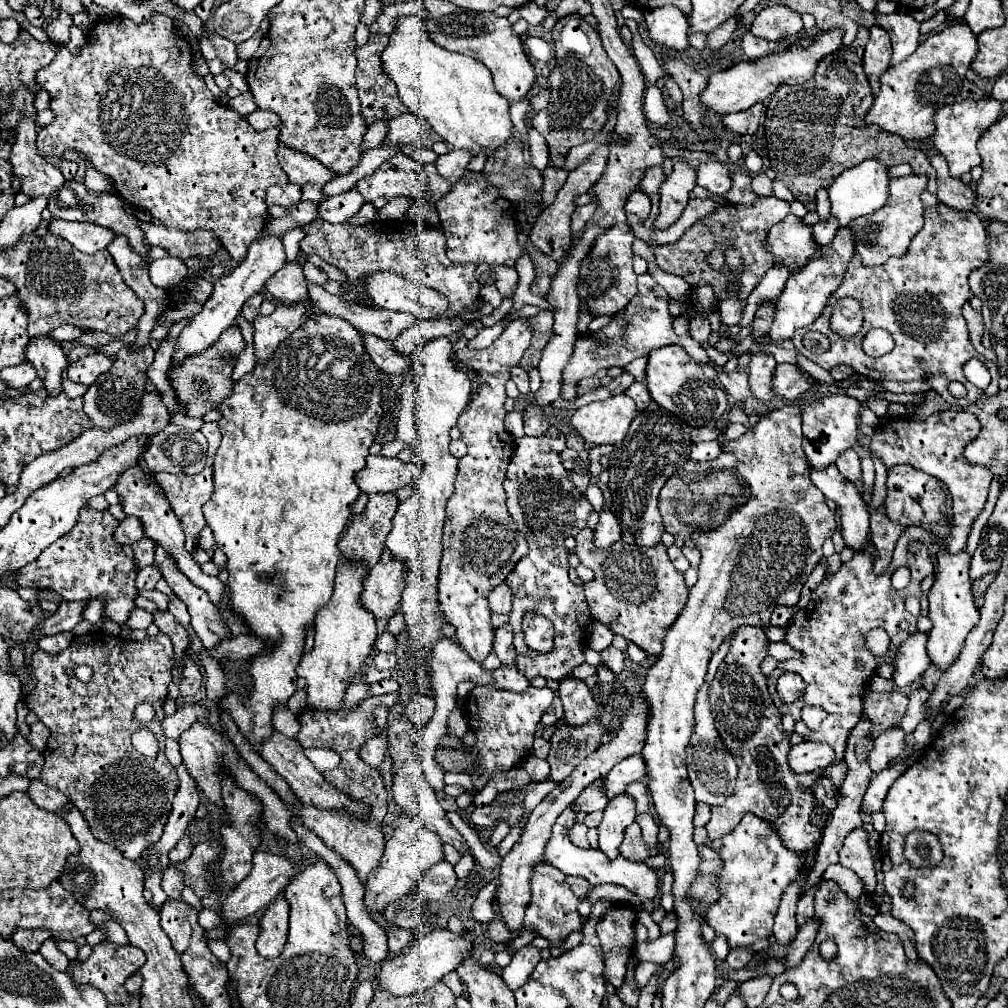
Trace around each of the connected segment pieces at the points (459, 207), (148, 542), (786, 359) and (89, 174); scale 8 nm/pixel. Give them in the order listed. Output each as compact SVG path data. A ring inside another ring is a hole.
M465 173L451 191L437 203L441 229L447 237L447 257L455 263L489 263L513 267L521 247L517 243L517 227L509 211L509 203L491 187L483 175ZM453 195L459 195L453 201Z
M143 537L139 543L133 545L137 567L145 567L145 565L151 565L153 563L155 547L157 547L157 543L153 539L149 539L149 537Z
M762 342L760 348L769 354L772 354L778 364L797 363L797 354L794 350L777 347L767 342Z
M79 153L79 157L84 160L87 169L85 172L85 182L84 185L95 192L102 193L102 192L109 192L112 188L114 189L114 183L110 177L99 173L92 164L87 160L83 153Z

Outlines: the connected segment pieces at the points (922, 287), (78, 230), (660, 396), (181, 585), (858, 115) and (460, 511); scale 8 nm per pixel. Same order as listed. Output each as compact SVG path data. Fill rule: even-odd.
M937 205L937 207L925 209L925 225L913 237L905 255L891 257L885 265L879 265L879 267L863 267L859 255L857 253L853 255L843 283L829 299L821 317L815 323L795 331L793 343L807 359L815 361L817 365L821 365L827 371L831 367L843 363L843 365L853 367L857 375L863 375L863 377L875 379L875 381L883 381L883 379L923 381L925 371L929 369L933 373L933 377L929 379L931 389L935 389L947 403L951 403L955 407L959 407L959 405L967 407L971 403L977 403L977 399L981 395L995 395L999 391L997 367L991 361L987 361L981 353L977 353L975 347L971 345L969 329L961 315L961 307L973 295L969 289L969 283L967 283L969 273L973 269L981 267L987 259L989 259L987 231L985 231L985 223L981 221L981 217L977 213L973 213L973 211L961 213L947 205ZM845 297L853 297L861 303L863 327L855 337L841 337L841 335L835 335L835 331L831 331L833 305ZM873 327L883 327L891 333L891 337L895 339L895 347L891 353L887 353L883 357L869 357L867 353L863 353L861 341L863 341L865 333ZM807 331L825 333L831 341L831 349L821 355L815 355L809 349L805 349L803 335ZM973 357L981 359L991 371L991 383L985 391L971 385L963 375L963 365ZM949 381L961 381L969 391L967 397L963 397L963 399L951 397L947 391Z
M51 219L49 233L67 239L75 249L79 249L83 253L101 251L115 239L115 233L111 229L105 229L105 227L99 227L93 223L63 221L63 219Z
M669 345L661 347L657 351L651 351L649 363L647 363L647 387L657 405L663 409L683 417L689 425L701 427L707 425L709 421L719 421L719 417L727 409L727 395L719 387L711 387L709 381L705 379L701 365L693 361L683 347Z
M165 559L163 565L159 567L163 573L163 579L167 585L175 591L175 595L185 601L189 615L191 615L191 627L205 645L205 649L213 649L221 639L227 637L227 627L221 623L221 615L217 607L211 603L209 595L201 589L195 587L177 567L175 561Z
M867 39L851 47L839 47L839 51L823 57L813 75L813 83L795 87L781 85L767 105L765 137L771 167L809 211L815 209L815 193L819 187L829 187L841 171L871 157L881 157L889 167L909 163L913 173L929 177L931 193L937 193L935 169L919 149L905 145L897 135L887 135L887 131L863 123L863 115L873 103L871 87L861 67L865 43Z
M521 317L511 321L493 345L479 351L465 347L455 352L459 361L477 370L481 383L471 403L459 415L461 439L469 447L469 453L459 459L455 493L449 499L449 519L445 521L443 531L443 559L439 573L439 605L445 619L457 629L457 641L475 661L483 661L491 653L493 643L487 597L493 587L507 579L515 563L527 555L527 539L507 511L507 495L503 489L503 479L511 455L515 453L515 439L503 427L507 415L503 405L507 399L505 383L529 343L531 327L527 325L527 319Z

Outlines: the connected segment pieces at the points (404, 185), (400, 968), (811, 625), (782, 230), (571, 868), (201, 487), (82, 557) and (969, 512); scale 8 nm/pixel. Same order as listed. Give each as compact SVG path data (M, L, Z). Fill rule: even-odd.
M397 153L373 175L367 175L357 181L355 189L363 195L365 201L403 195L415 199L419 205L425 205L429 197L429 181L423 167L405 153Z
M437 929L427 935L423 935L419 941L409 945L403 953L395 955L393 959L385 959L379 963L377 973L377 989L383 989L395 997L411 995L425 991L441 981L441 977L449 971L453 971L461 961L463 953L471 951L471 943L475 943L473 933L467 933L465 937L451 933L449 929Z
M907 527L905 533L899 537L895 545L895 555L891 561L891 567L883 575L873 573L873 555L869 551L857 551L851 561L843 563L837 573L827 573L823 583L811 593L811 601L805 609L797 609L791 617L785 633L785 643L789 643L793 649L805 653L807 657L803 661L787 659L779 661L777 669L767 677L767 687L771 693L773 703L777 705L779 713L791 713L795 717L795 733L799 733L805 741L817 741L817 743L829 743L835 751L835 763L843 761L847 739L851 729L859 723L863 715L863 693L867 691L867 683L871 675L877 671L883 663L893 663L895 655L899 653L899 647L903 645L903 639L915 631L917 617L911 615L905 609L905 597L917 595L921 599L921 615L927 615L927 597L919 589L919 581L929 577L935 569L929 559L929 543L933 543L933 533L923 527ZM915 539L923 541L923 549L917 555L911 555L907 551L907 545ZM897 567L909 567L911 569L911 585L903 591L895 591L891 587L891 573ZM909 621L909 629L903 629L901 623ZM881 627L891 637L891 649L885 657L875 657L867 651L863 645L863 637L869 629ZM783 671L795 671L803 677L807 683L807 691L801 697L801 705L785 705L781 699L777 699L775 683L777 677ZM805 705L817 705L827 711L827 717L821 721L821 727L817 731L811 731L801 721L801 709Z
M789 213L767 231L767 243L763 247L767 247L775 265L785 265L789 273L795 273L813 259L821 245L815 243L811 225Z
M553 825L553 835L545 847L545 855L543 855L543 861L561 869L565 875L579 875L579 877L585 877L591 885L601 885L601 883L617 883L617 885L623 885L627 887L629 891L637 893L641 897L641 901L649 901L653 899L659 891L657 891L657 875L651 867L647 867L645 863L635 863L635 861L629 861L625 857L617 857L615 861L609 861L603 851L599 849L581 849L577 845L571 843L569 835L567 835L567 829L561 827L561 825Z
M213 421L213 423L203 423L201 429L199 429L207 441L209 441L209 451L207 451L207 465L205 469L199 473L199 475L183 475L183 473L157 473L155 479L157 483L165 489L167 493L167 499L173 507L173 513L179 517L181 525L183 525L183 531L185 531L185 547L187 549L195 549L195 539L199 535L199 531L205 527L205 519L203 519L203 503L207 503L207 499L211 499L211 491L213 491L213 459L215 459L215 451L219 449L221 445L221 431L219 431L219 425Z
M83 507L77 525L67 535L47 547L35 563L19 569L19 587L51 589L65 601L83 601L103 595L107 599L103 619L111 617L121 627L127 625L127 615L135 609L135 597L139 591L135 585L135 563L113 541L113 531L117 525L119 521L109 511Z
M951 409L951 411L939 411L925 421L913 421L907 417L895 417L895 419L887 417L885 423L875 431L875 435L861 437L861 443L869 451L877 453L887 467L897 463L909 463L915 469L921 469L927 475L933 475L943 483L947 483L953 499L953 531L947 539L947 547L951 553L961 551L967 545L969 529L987 501L989 483L993 479L985 467L969 465L967 459L963 457L965 445L971 439L975 439L977 433L979 433L979 421L975 415Z

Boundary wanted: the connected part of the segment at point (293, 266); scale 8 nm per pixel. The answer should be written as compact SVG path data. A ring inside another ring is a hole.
M299 253L295 261L287 261L283 269L279 269L271 279L267 279L265 289L283 305L295 305L305 303L305 315L303 319L309 319L313 315L313 305L309 303L307 295L307 283L303 277L303 271L299 263L305 261L305 253Z

